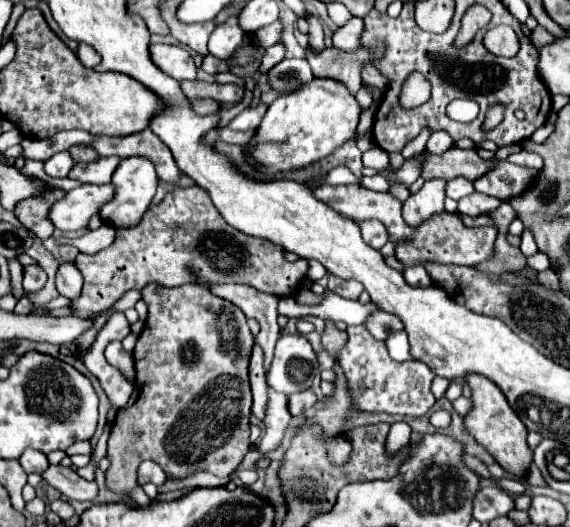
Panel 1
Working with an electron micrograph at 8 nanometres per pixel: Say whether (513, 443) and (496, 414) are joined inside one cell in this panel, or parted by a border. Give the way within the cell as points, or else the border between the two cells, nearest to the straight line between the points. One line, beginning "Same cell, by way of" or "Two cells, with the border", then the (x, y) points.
Same cell, by way of (498, 432)

